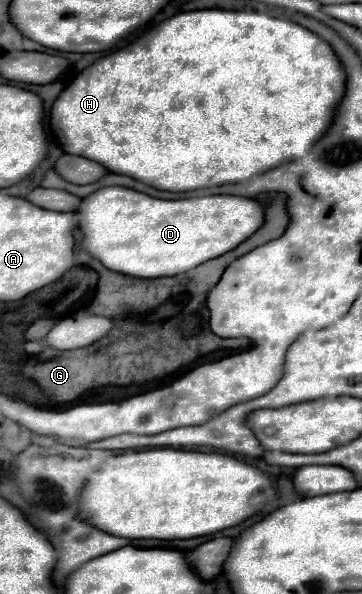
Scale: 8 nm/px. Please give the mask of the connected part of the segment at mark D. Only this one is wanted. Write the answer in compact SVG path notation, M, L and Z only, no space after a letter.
M108 186L82 198L78 210L82 250L100 260L108 270L136 276L176 276L196 268L250 238L264 220L262 208L242 196L202 196L184 200L160 200L148 194Z

